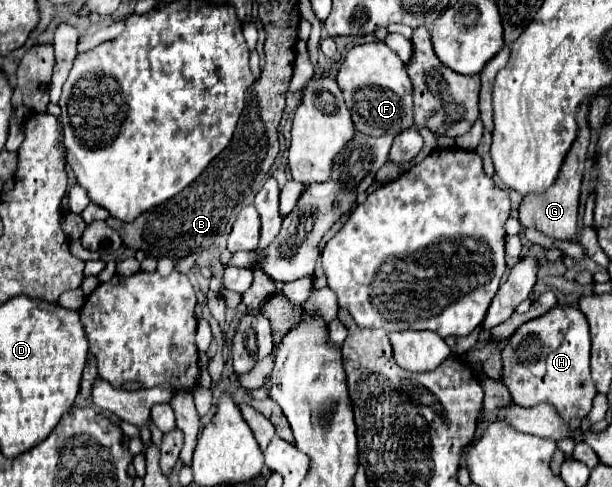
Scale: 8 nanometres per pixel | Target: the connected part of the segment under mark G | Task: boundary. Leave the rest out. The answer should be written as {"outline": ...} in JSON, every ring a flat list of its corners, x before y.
{"outline":[[583,103,577,113,579,123,579,135,575,139,575,145,571,145,567,159,563,161,563,167,555,179,555,183,543,191,543,193,531,193,525,195,519,207,519,221,523,227,535,227,537,231,543,231,545,235,551,235,555,239,575,239,577,237,577,213,579,213,579,187,583,177,583,167,587,159,587,145,589,145,589,123,587,123,589,103]]}

